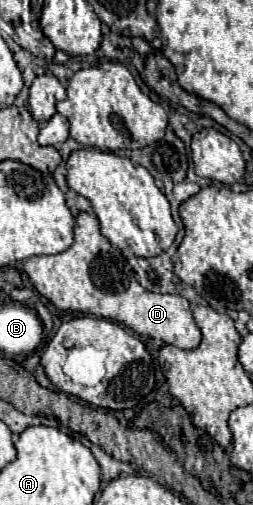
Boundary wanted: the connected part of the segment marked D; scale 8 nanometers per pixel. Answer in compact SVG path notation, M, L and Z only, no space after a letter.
M80 212L76 216L74 242L66 252L54 256L32 256L24 262L24 272L34 288L58 310L74 310L90 316L110 318L128 326L140 336L158 338L164 344L172 344L182 350L192 350L202 340L200 328L190 312L190 302L182 296L156 294L142 288L122 252L102 236L94 212Z

